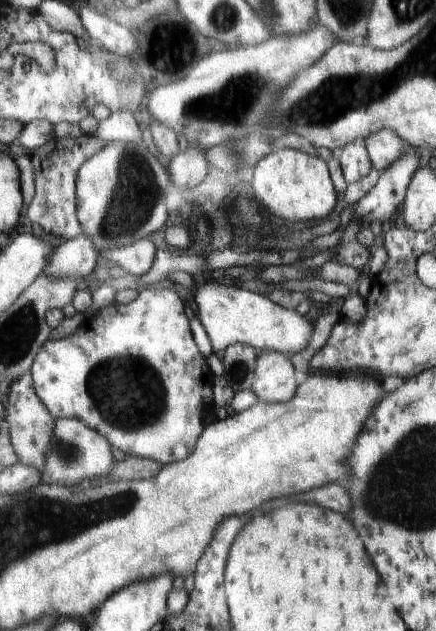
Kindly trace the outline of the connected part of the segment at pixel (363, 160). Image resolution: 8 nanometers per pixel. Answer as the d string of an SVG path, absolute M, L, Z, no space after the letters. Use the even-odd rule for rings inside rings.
M360 140L344 146L337 153L344 180L348 185L364 179L371 171L369 153Z

